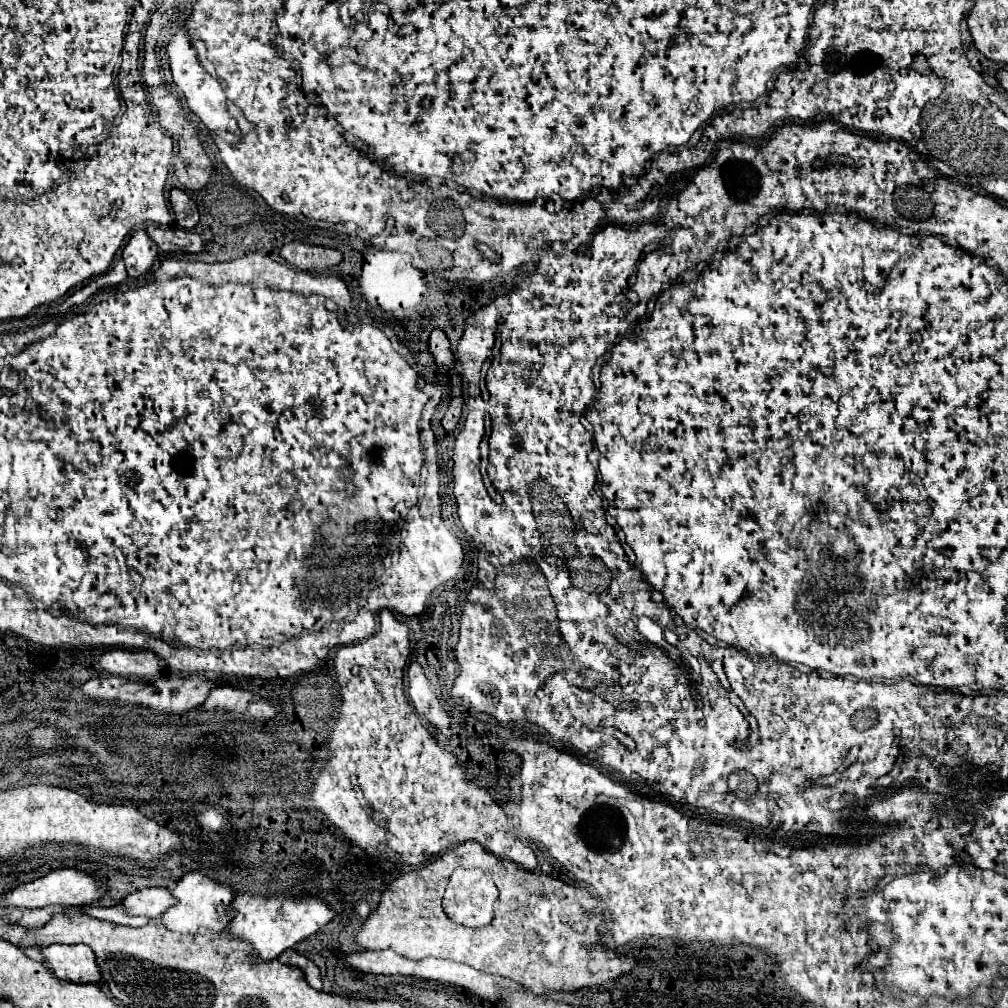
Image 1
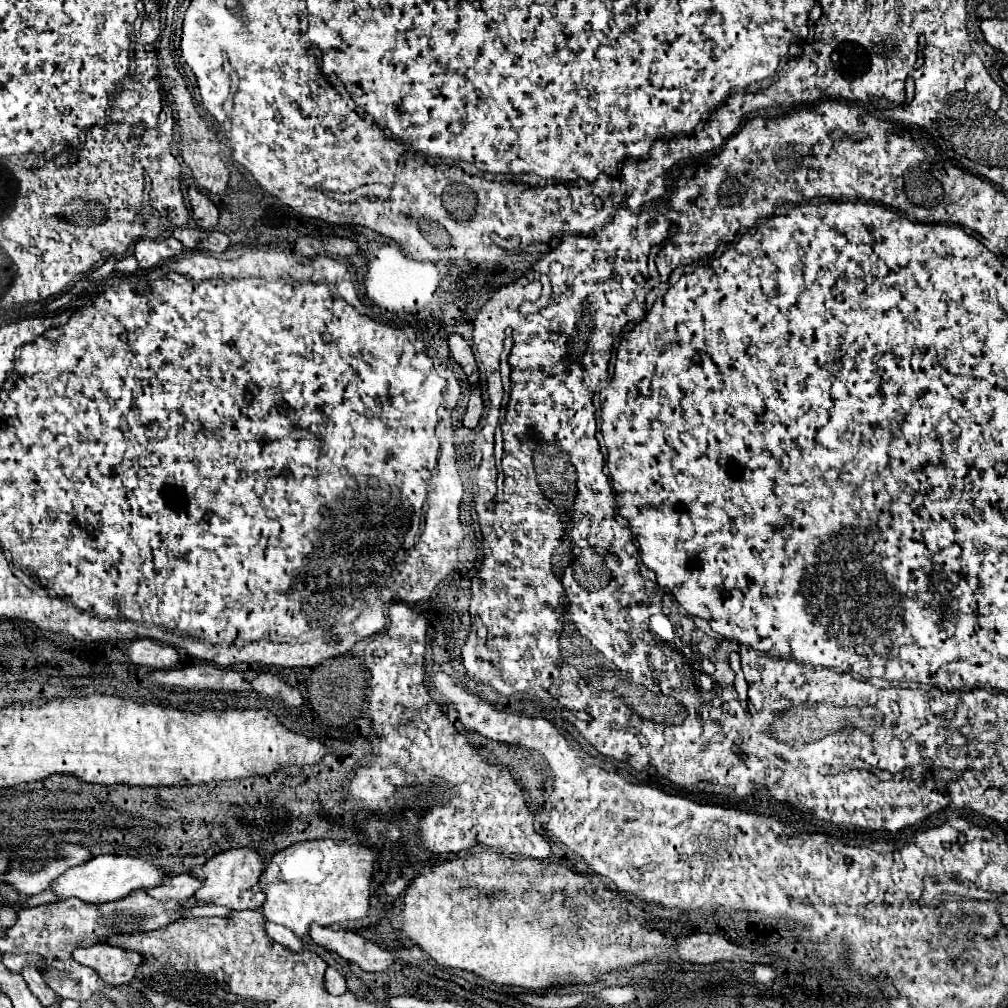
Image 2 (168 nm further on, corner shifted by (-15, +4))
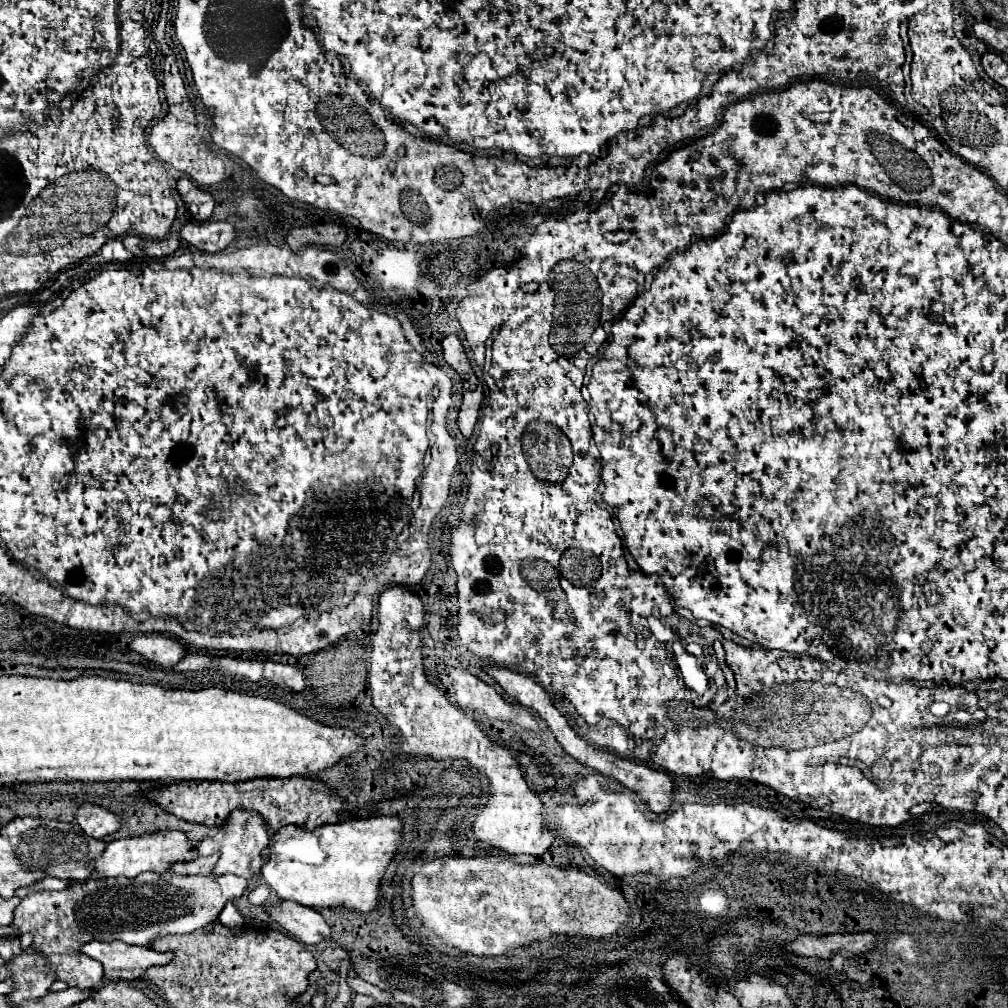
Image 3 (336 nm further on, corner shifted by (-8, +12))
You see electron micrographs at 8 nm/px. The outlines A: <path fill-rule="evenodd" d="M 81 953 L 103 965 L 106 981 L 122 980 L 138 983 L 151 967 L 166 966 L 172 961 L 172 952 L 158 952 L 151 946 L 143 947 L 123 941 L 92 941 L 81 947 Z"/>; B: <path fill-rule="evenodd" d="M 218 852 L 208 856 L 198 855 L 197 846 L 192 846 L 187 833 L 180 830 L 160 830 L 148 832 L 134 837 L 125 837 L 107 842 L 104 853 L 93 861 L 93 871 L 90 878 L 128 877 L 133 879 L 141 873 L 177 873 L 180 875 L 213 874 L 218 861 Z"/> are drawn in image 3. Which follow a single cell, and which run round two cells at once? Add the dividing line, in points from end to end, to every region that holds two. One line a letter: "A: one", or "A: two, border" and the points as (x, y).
A: one
B: two, border (198, 855), (191, 860), (174, 863), (169, 868), (169, 871)

